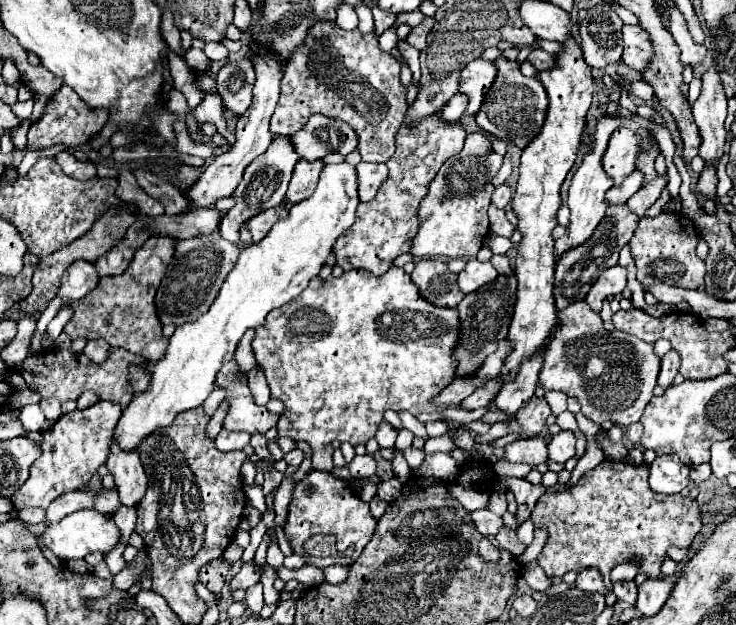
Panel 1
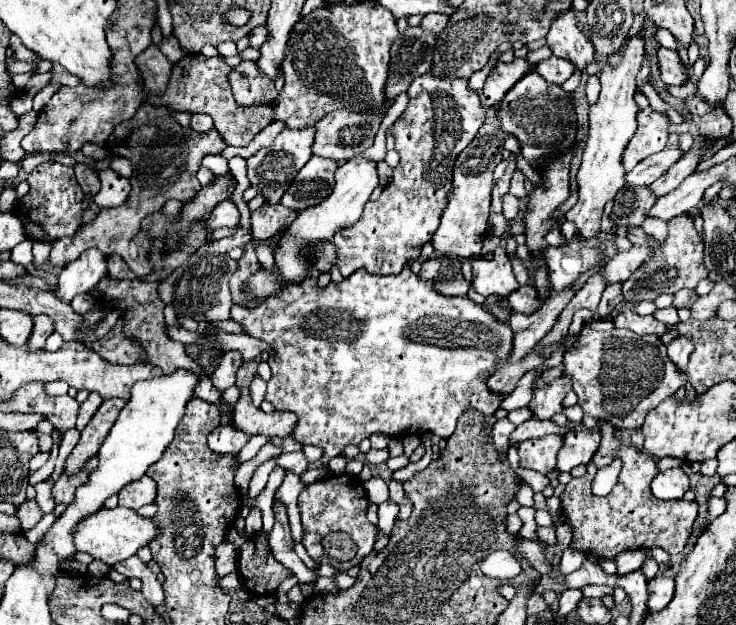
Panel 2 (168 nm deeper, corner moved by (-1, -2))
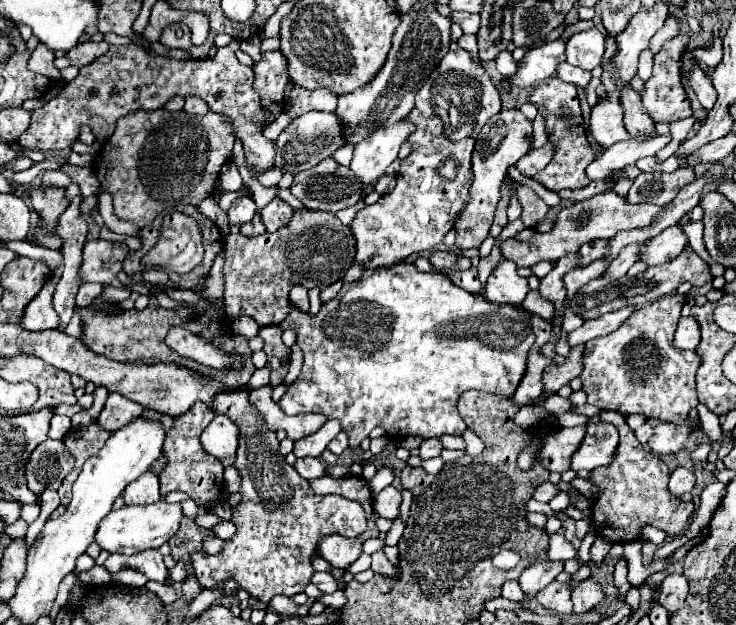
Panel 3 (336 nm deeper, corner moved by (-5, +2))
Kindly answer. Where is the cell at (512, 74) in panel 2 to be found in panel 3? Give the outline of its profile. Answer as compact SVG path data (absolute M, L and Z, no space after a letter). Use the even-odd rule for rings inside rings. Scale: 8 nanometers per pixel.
M557 39L545 43L541 47L529 49L519 61L517 73L507 77L507 81L519 89L531 89L535 85L541 85L545 79L553 77L561 61L565 61L565 41Z

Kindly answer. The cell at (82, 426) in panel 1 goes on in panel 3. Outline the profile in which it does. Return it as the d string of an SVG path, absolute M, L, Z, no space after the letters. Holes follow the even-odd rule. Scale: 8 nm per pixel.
M109 393L109 401L105 403L97 425L109 433L117 431L121 425L125 425L127 421L135 419L137 415L143 413L143 407L139 403L133 403L125 397L121 397L119 393Z

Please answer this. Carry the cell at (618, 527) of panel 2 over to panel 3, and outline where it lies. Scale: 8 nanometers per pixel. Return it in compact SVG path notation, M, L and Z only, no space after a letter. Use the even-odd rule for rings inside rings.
M601 411L599 417L601 421L611 421L617 427L619 445L613 461L601 469L593 469L589 475L589 481L599 489L591 505L591 527L595 535L621 545L641 539L641 531L647 525L665 531L669 537L681 535L695 513L695 505L685 503L667 491L667 465L655 453L645 451L621 413Z

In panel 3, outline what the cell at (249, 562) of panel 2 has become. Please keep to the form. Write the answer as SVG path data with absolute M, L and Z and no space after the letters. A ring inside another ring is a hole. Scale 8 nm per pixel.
M229 391L229 393L217 393L213 399L213 409L217 413L227 415L239 429L241 429L241 441L237 449L237 469L241 471L243 483L241 483L241 497L243 501L233 509L233 523L237 525L237 533L225 541L221 555L205 555L205 553L193 553L193 569L197 579L205 589L213 589L223 579L235 579L239 583L239 589L245 589L249 595L259 597L263 603L267 603L273 595L285 595L291 597L295 593L301 593L305 585L311 581L313 567L311 567L311 555L315 553L315 545L323 535L339 533L343 537L357 537L365 531L365 511L359 503L347 501L339 495L325 495L319 497L309 489L309 481L295 473L295 467L285 463L285 457L279 455L279 441L273 431L265 429L265 421L257 413L255 407L249 403L249 391Z

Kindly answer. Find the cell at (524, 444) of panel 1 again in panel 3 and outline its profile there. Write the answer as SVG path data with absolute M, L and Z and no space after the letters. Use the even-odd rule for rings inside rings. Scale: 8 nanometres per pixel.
M561 427L549 437L545 437L545 445L541 445L541 463L549 471L563 473L569 469L569 459L579 447L585 435L585 427Z

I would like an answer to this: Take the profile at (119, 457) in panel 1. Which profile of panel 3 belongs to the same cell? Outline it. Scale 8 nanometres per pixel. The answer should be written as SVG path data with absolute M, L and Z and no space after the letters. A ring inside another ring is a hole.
M145 473L137 481L125 487L123 491L125 505L147 505L147 503L157 503L159 497L159 479L155 473Z

